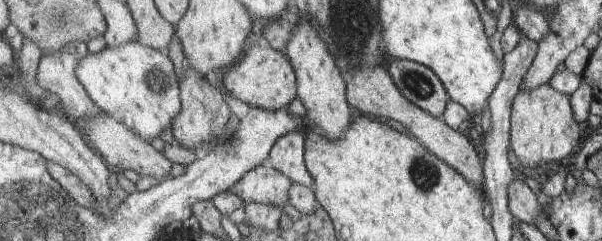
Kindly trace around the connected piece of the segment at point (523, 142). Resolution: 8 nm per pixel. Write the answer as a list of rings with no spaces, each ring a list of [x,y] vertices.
[[[544,84],[533,90],[520,90],[511,113],[511,147],[527,173],[544,163],[564,159],[580,143],[584,126],[575,118],[571,96],[559,92],[554,86]]]

